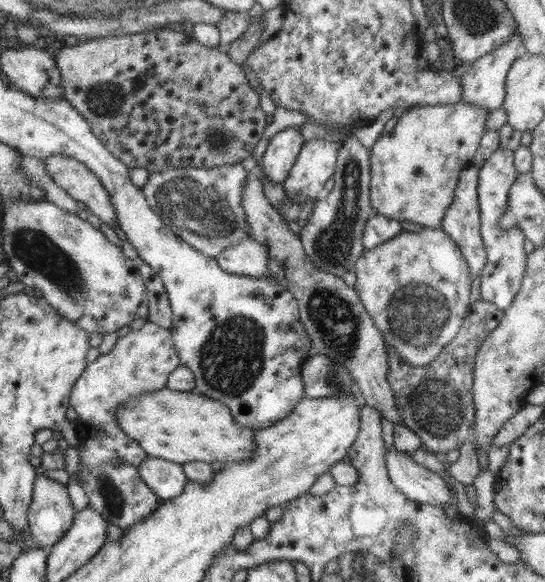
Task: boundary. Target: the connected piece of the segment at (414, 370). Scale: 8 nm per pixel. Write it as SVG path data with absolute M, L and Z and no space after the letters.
M472 301L456 337L428 365L408 364L386 343L389 365L387 380L395 393L400 417L405 426L420 438L425 449L446 454L452 449L459 449L468 440L475 420L472 395L475 357L480 344L501 322L503 315L504 310L492 303Z

